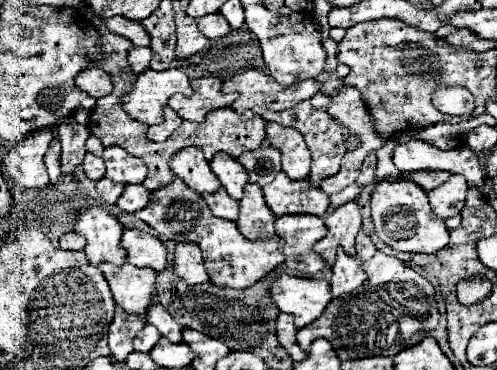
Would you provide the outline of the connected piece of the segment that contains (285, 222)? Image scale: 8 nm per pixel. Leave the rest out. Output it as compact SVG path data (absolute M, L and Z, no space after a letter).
M283 214L275 220L275 230L285 240L285 264L289 268L303 274L315 274L325 268L325 260L313 250L313 244L327 234L323 218Z

